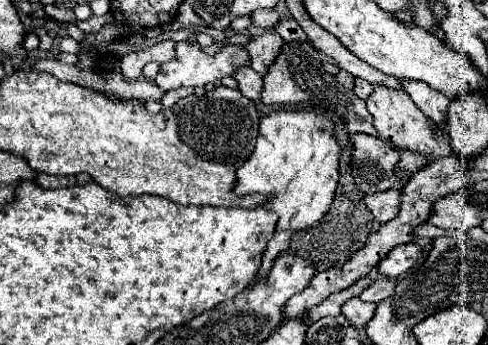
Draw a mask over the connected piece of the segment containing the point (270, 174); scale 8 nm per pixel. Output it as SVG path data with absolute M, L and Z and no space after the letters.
M272 111L262 117L260 135L256 141L256 149L250 159L238 169L238 185L234 189L236 195L260 193L270 201L266 209L280 215L276 223L276 233L268 243L268 249L262 257L262 267L258 279L266 279L272 261L288 249L288 241L292 233L314 225L328 211L334 191L338 185L338 163L342 155L342 145L334 137L334 121L316 111Z

